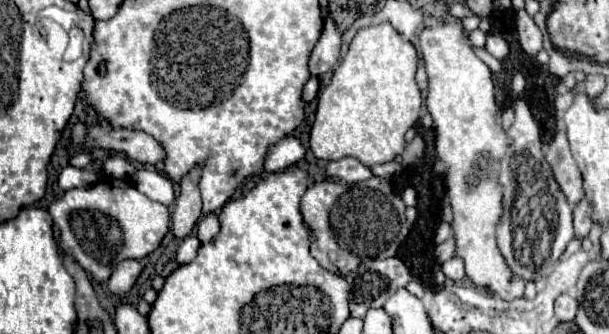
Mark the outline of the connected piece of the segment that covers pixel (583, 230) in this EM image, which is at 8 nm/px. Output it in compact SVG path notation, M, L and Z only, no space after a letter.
M583 198L575 210L573 210L573 224L575 224L575 236L585 238L589 234L589 228L593 224L591 220L591 204L587 198Z

